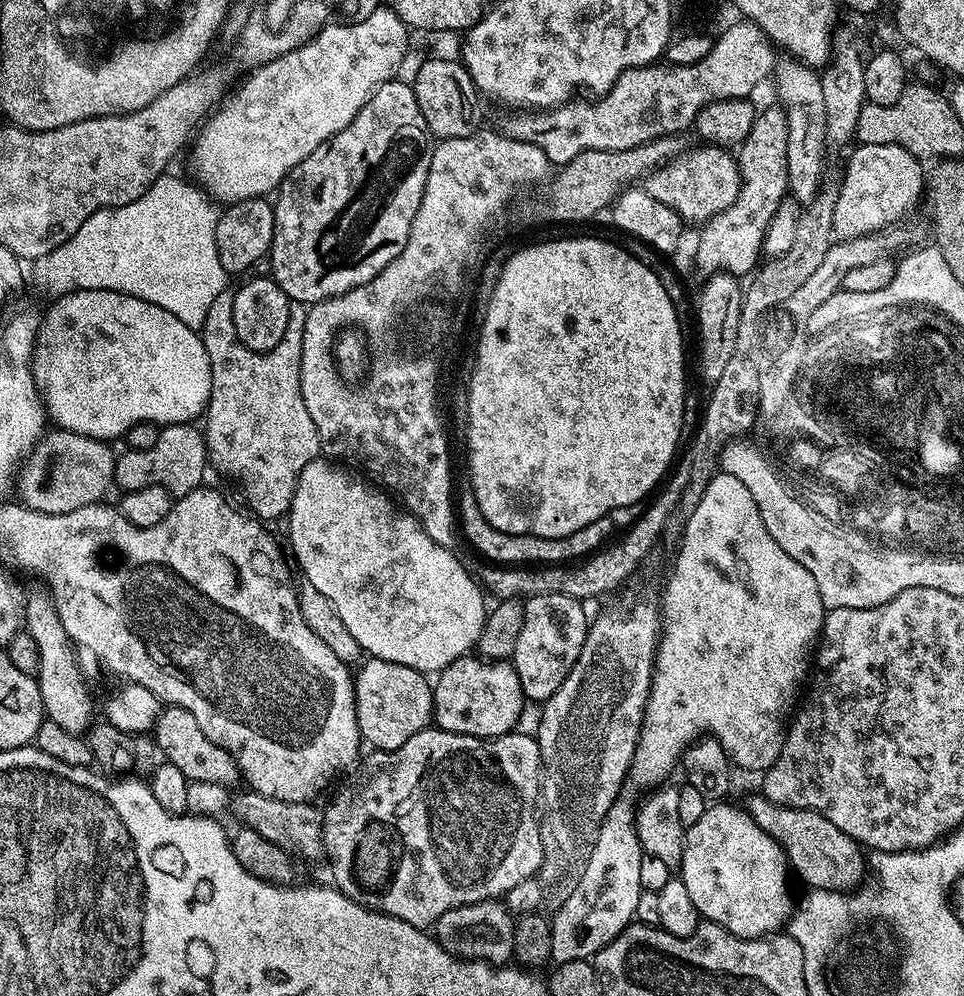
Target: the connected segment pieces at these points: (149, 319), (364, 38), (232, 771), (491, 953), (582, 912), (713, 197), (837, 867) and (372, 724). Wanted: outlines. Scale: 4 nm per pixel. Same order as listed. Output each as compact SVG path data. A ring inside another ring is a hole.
M80 289L77 292L66 293L64 296L55 297L48 308L48 313L43 313L40 321L40 335L36 338L36 355L32 357L32 373L36 379L36 387L40 389L44 401L44 410L49 421L52 420L57 429L89 436L95 440L116 442L123 437L138 422L150 422L167 426L170 424L191 424L199 421L205 415L212 389L212 367L210 354L206 354L204 337L199 331L186 326L181 319L170 314L161 306L143 301L140 297L132 297L122 292L111 292L108 289Z
M388 6L376 8L365 20L359 20L342 22L346 24L329 22L310 42L255 69L249 75L252 77L199 125L190 144L192 172L196 175L195 183L213 201L227 206L240 200L249 200L255 196L264 198L275 193L288 172L294 170L302 158L314 154L322 142L346 130L346 126L354 122L362 106L370 102L374 93L399 73L396 71L408 52L408 25Z
M175 706L161 707L156 714L154 739L159 755L167 763L178 766L178 770L182 770L182 774L190 782L197 780L225 786L241 783L242 777L232 755L214 742L210 742L210 738L206 738L206 734L198 730L198 722L194 722L190 710Z
M499 899L483 900L446 910L446 914L442 914L442 918L435 922L434 935L444 949L463 960L481 960L487 964L504 966L513 959L515 925L507 903Z
M621 798L614 801L610 806L610 810L604 815L602 826L598 830L598 838L594 842L594 851L590 853L590 862L586 865L586 871L582 873L582 882L578 882L578 886L574 886L574 894L570 894L570 898L566 898L555 909L556 913L551 913L550 923L552 925L552 954L551 959L556 964L561 964L567 960L586 960L595 957L597 952L601 952L608 943L611 942L618 934L622 934L622 930L627 928L629 924L633 923L636 915L636 907L638 906L638 894L642 891L640 887L640 879L638 873L642 867L642 858L646 855L644 847L640 845L640 839L636 833L636 814L634 811L634 804L631 804L627 798Z
M702 146L692 148L680 153L679 156L655 168L648 176L644 177L642 187L650 194L650 198L658 198L662 206L670 206L670 210L677 212L681 221L688 220L695 226L703 226L707 220L722 214L726 206L738 198L740 189L740 166L735 155L732 156L724 146Z
M756 794L742 804L745 812L774 842L778 842L784 856L788 859L788 867L808 883L809 889L822 888L835 892L846 892L860 887L866 876L866 852L861 845L850 838L830 818L822 818L814 810L791 808L770 802L763 794Z
M369 657L365 659L358 667L357 671L353 675L353 688L355 690L355 714L358 718L358 726L360 730L361 739L368 743L373 749L382 751L382 752L393 752L398 750L398 746L402 746L402 742L406 742L406 738L410 738L414 734L418 734L422 729L429 727L433 723L432 719L432 684L427 680L425 673L414 670L410 666L402 666L398 662L386 662L385 660L378 659L376 657Z

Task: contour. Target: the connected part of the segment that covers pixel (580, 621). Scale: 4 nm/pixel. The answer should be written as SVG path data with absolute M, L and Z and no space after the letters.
M538 594L527 597L523 603L525 617L510 662L516 667L525 697L529 701L543 702L554 695L562 682L566 682L566 674L570 674L574 662L578 662L589 623L582 614L581 601L575 596Z

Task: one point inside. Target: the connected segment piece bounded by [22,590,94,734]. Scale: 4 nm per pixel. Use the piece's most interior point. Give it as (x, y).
(64, 693)

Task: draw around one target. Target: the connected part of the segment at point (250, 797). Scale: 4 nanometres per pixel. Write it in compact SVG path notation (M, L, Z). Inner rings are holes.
M244 790L241 796L233 795L230 800L230 810L243 827L258 830L258 834L274 842L274 846L306 860L324 856L324 815L314 805L312 802L282 802L251 790Z

